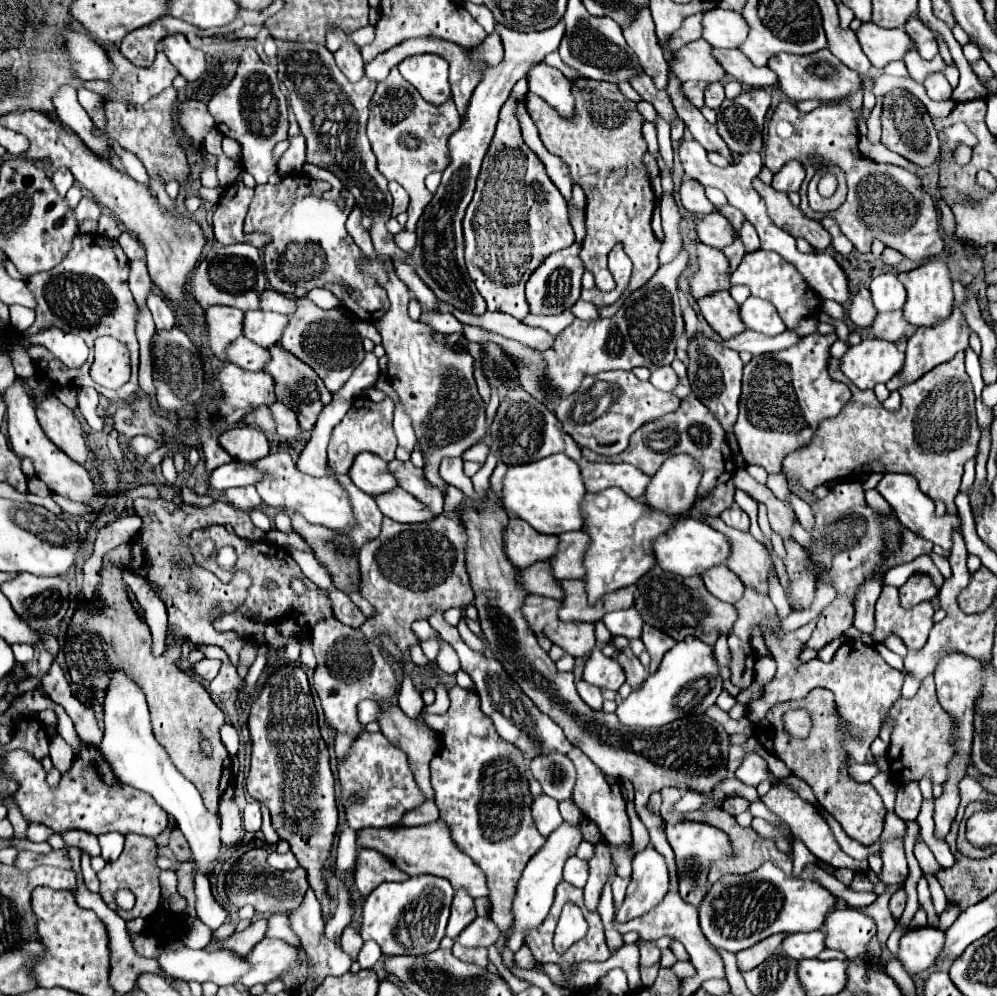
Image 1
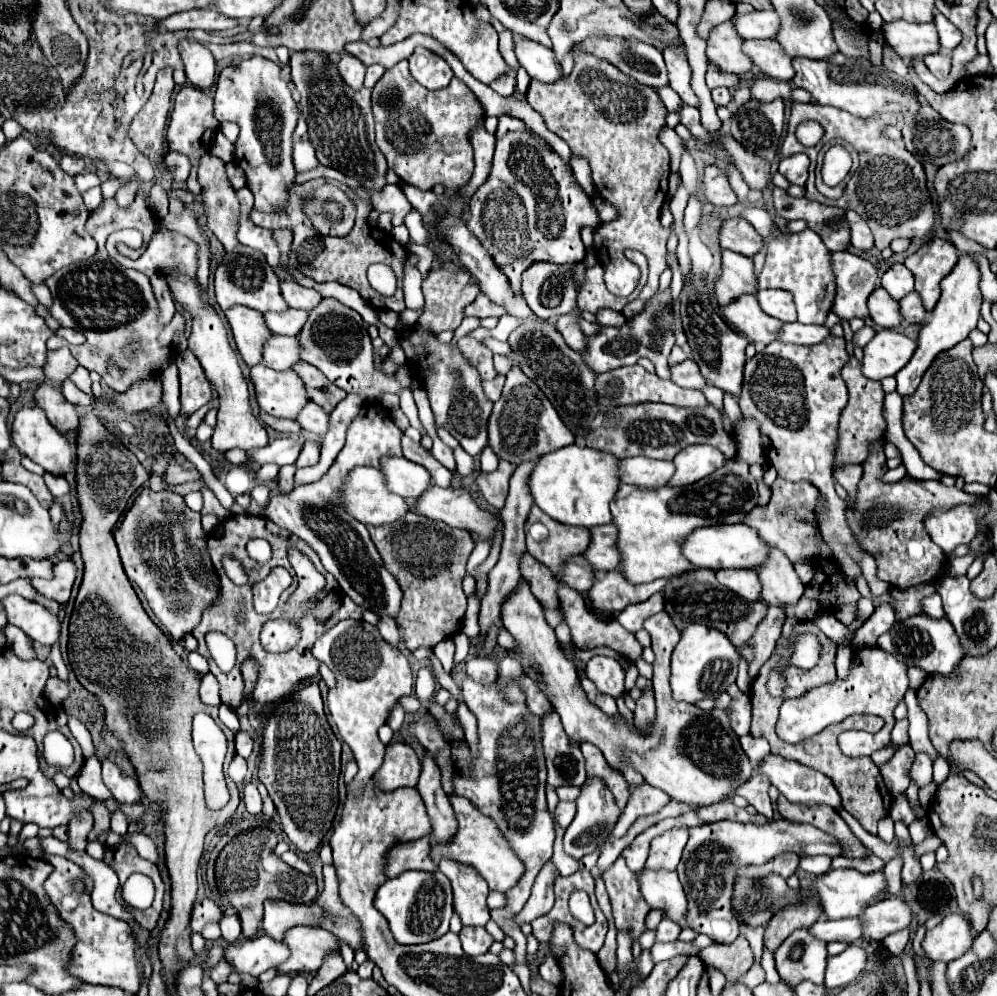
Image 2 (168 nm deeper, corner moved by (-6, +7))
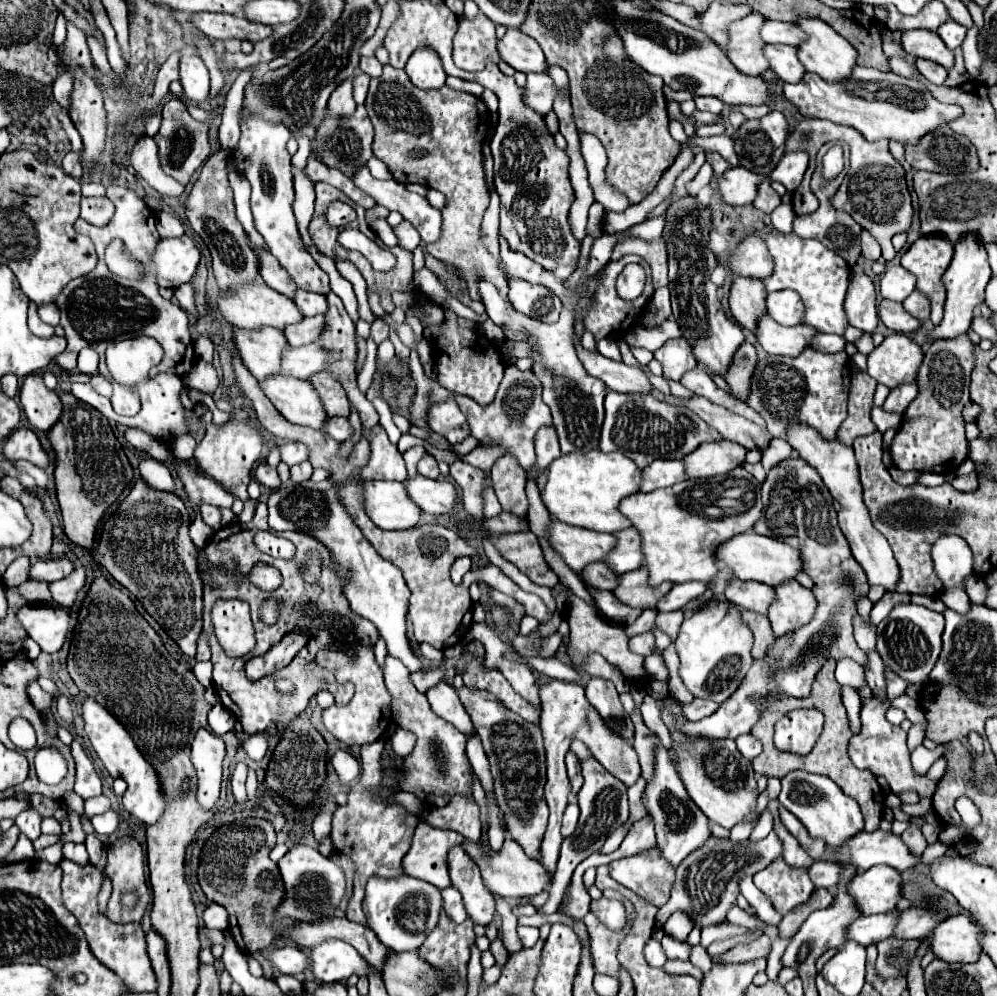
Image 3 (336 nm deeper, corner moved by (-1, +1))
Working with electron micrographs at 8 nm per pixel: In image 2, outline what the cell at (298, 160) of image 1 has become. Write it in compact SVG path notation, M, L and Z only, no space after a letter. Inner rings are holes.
M296 142L294 144L294 166L296 166L298 174L308 172L318 166L318 160L316 160L316 154L314 154L314 148L310 142Z

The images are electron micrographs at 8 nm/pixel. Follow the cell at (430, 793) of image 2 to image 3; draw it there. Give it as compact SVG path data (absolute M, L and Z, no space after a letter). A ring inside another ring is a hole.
M453 846L447 856L447 868L451 886L455 886L463 896L467 916L473 920L473 924L487 926L493 920L495 898L483 886L477 864L463 852L461 846Z

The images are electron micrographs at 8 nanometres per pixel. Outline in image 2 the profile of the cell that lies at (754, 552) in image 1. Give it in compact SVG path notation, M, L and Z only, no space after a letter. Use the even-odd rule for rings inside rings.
M772 548L768 560L760 568L756 568L756 572L762 582L762 598L768 604L776 606L796 604L804 594L806 586L794 572L792 562L778 548Z

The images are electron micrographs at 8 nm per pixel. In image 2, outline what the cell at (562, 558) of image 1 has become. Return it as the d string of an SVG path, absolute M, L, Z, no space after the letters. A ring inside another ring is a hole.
M604 524L590 528L592 544L584 552L584 558L596 570L614 570L620 566L620 550L616 550L616 526Z

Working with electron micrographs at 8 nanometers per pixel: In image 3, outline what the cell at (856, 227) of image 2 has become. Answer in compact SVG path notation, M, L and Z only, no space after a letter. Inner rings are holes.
M867 230L861 232L861 254L867 260L879 260L879 256L881 256L881 248L879 248L877 240L873 236L869 236Z

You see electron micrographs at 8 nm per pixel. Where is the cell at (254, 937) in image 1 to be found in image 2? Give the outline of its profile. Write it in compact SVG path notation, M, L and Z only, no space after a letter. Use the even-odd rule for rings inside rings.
M268 898L264 902L264 920L262 930L274 940L282 940L284 934L298 924L316 924L324 922L328 914L314 904L290 904L278 898Z

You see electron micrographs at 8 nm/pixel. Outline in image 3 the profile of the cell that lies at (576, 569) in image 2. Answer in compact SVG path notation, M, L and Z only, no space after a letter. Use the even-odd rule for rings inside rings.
M603 562L587 564L587 566L581 570L581 574L579 574L581 582L583 582L587 588L591 588L591 590L611 590L611 588L615 588L615 576L617 576L617 574L607 572L607 568L605 568Z

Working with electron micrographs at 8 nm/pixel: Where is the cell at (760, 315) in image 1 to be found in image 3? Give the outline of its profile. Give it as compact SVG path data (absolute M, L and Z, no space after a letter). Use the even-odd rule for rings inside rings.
M771 292L767 294L767 314L783 326L795 326L803 316L803 302L797 292Z

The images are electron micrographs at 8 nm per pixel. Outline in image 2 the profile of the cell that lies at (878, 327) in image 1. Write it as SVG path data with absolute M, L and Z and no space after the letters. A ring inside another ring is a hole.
M910 292L908 296L904 296L900 300L900 308L902 308L904 324L920 324L928 316L924 310L924 304L920 302L920 294L916 292Z

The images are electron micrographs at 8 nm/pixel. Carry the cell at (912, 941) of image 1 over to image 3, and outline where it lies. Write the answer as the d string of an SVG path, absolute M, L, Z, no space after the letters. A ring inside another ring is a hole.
M951 916L935 928L931 950L943 962L975 962L981 954L977 934L979 926L969 916Z

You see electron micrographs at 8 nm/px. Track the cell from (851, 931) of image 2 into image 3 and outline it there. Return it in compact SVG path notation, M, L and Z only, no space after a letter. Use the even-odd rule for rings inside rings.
M875 914L875 916L861 916L845 928L845 940L855 940L861 946L877 944L891 936L895 926L897 914Z

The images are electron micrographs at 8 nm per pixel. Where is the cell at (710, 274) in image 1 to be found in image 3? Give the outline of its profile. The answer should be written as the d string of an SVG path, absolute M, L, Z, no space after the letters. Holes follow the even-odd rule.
M733 278L729 292L729 312L737 324L755 330L755 320L765 312L765 288L755 278Z

